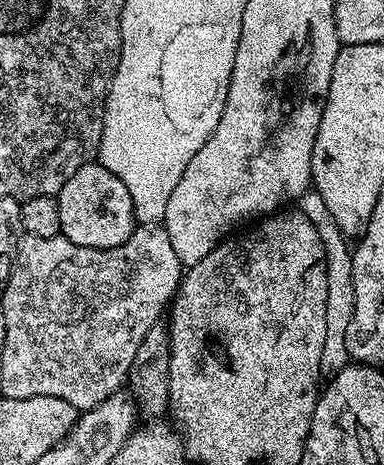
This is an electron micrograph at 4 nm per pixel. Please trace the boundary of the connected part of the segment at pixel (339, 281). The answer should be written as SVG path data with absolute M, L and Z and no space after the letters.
M314 190L303 192L298 201L298 211L306 214L322 238L326 250L326 342L322 342L322 362L320 375L324 378L337 376L350 363L346 350L346 330L350 327L350 318L354 318L354 266L349 237L338 230L322 194Z

